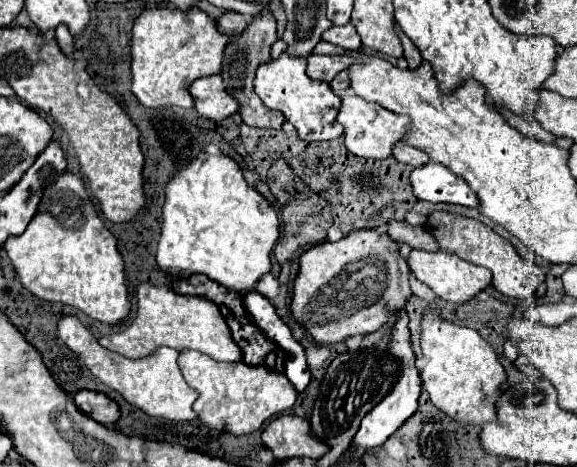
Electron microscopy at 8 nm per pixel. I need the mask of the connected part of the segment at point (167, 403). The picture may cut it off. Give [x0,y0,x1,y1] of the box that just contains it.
[58,316,198,420]

